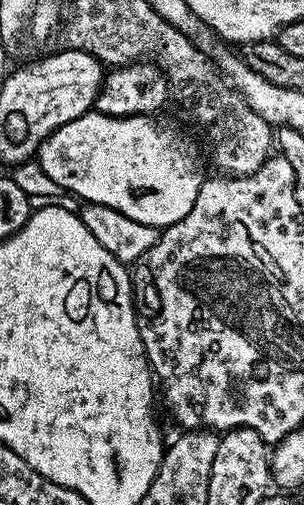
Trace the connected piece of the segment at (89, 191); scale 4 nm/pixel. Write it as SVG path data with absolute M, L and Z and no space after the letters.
M95 111L83 113L78 119L55 129L38 150L40 169L60 189L81 197L81 202L102 207L114 207L138 223L153 225L155 229L178 223L190 215L194 199L206 179L200 174L200 157L192 153L192 145L176 129L159 129L151 116L111 117Z

